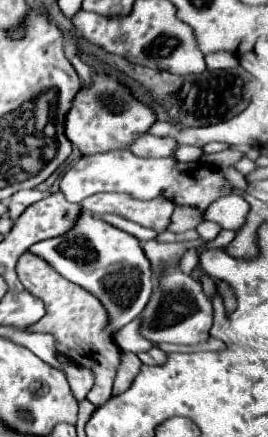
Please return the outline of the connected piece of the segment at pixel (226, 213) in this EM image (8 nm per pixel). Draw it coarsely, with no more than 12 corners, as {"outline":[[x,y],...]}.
{"outline":[[222,195],[210,203],[204,219],[236,231],[250,205],[240,195]]}

